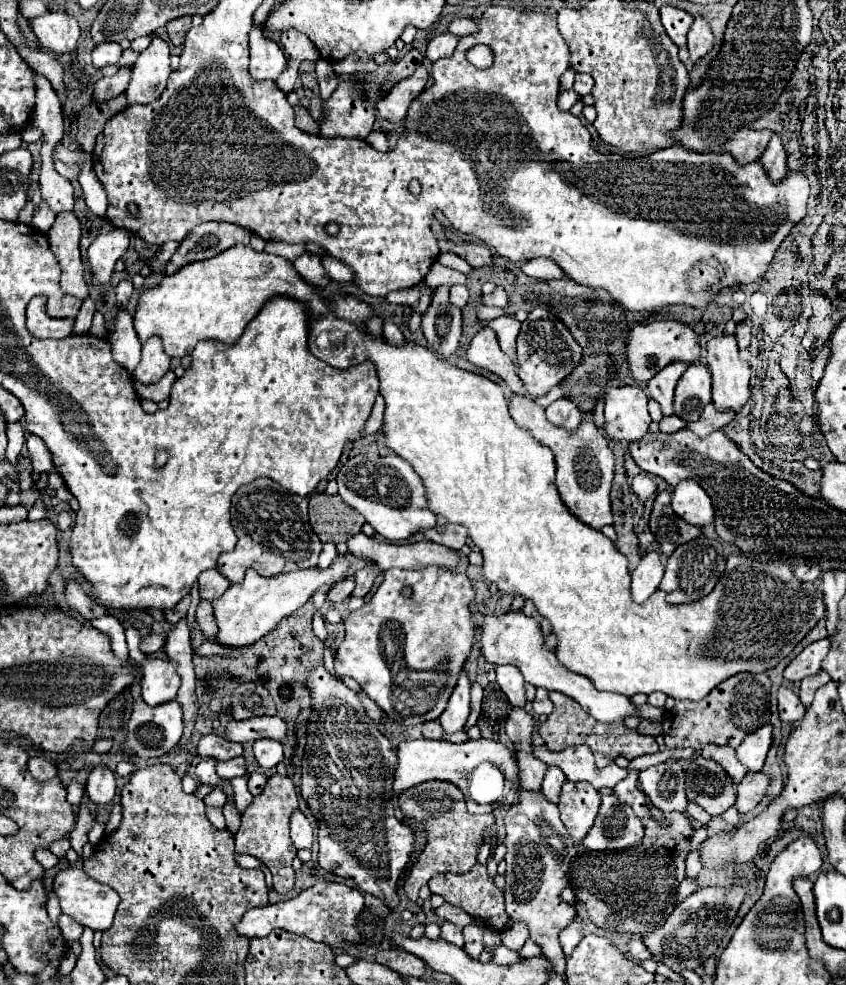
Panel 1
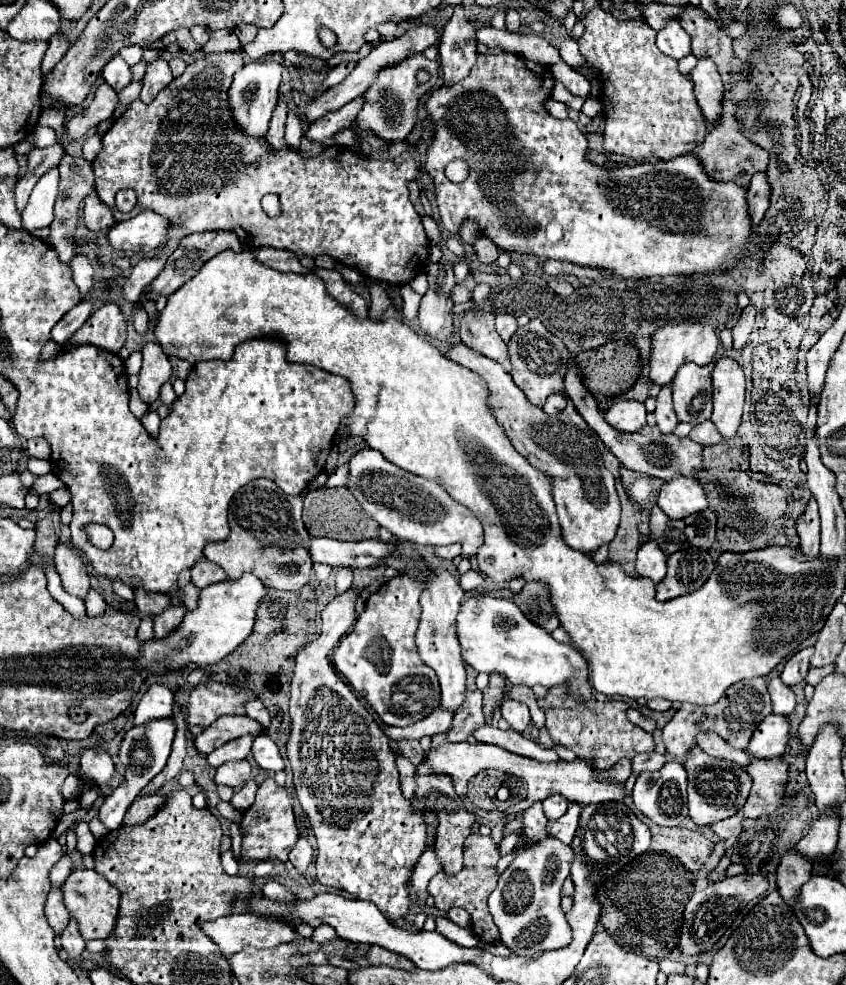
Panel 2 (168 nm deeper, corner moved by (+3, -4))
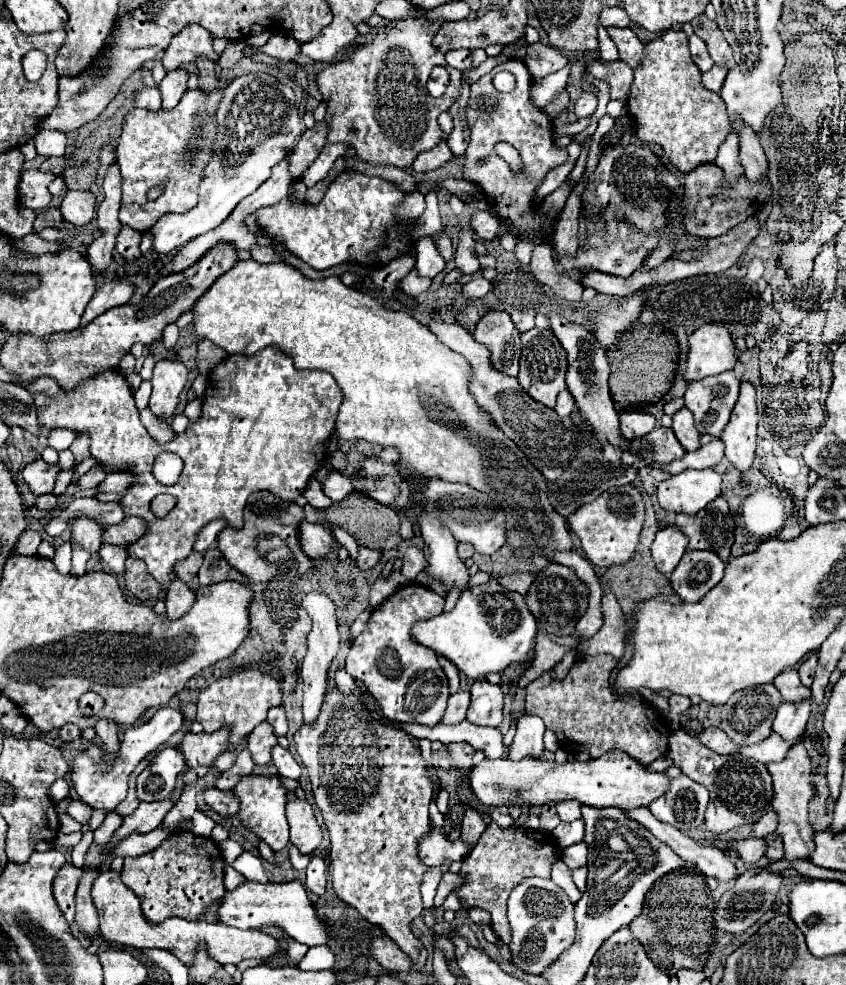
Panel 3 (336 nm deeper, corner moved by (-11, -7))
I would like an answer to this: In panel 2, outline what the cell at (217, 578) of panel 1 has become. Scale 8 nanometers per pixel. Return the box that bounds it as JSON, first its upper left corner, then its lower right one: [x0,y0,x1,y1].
[191,557,227,589]

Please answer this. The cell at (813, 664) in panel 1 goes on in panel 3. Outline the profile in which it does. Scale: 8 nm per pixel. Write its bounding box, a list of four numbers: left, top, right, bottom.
[799,652,817,686]

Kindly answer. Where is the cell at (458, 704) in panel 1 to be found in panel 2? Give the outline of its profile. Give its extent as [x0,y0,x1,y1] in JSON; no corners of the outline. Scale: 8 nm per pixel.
[405,561,467,711]

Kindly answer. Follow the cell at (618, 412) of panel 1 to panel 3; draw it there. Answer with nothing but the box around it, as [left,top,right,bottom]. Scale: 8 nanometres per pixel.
[619,410,657,440]

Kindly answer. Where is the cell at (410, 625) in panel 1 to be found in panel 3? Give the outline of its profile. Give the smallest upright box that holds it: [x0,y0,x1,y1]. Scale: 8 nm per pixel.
[345,584,449,726]

